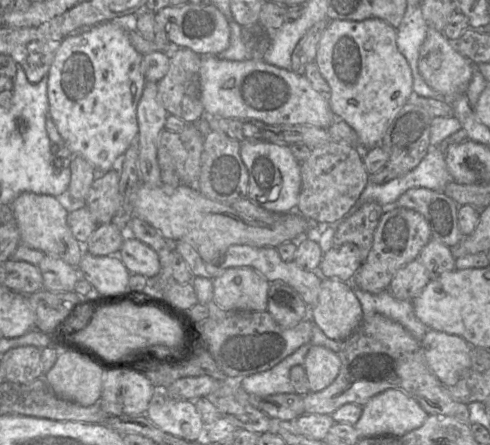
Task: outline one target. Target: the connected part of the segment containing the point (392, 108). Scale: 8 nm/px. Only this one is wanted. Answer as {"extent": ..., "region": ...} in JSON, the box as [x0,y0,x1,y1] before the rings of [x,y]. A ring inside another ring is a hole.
{"extent":[315,18,414,149],"region":[[[379,18],[330,20],[315,61],[330,86],[328,100],[333,113],[357,132],[360,149],[379,145],[395,116],[414,95],[411,68],[397,46],[397,29]]]}

